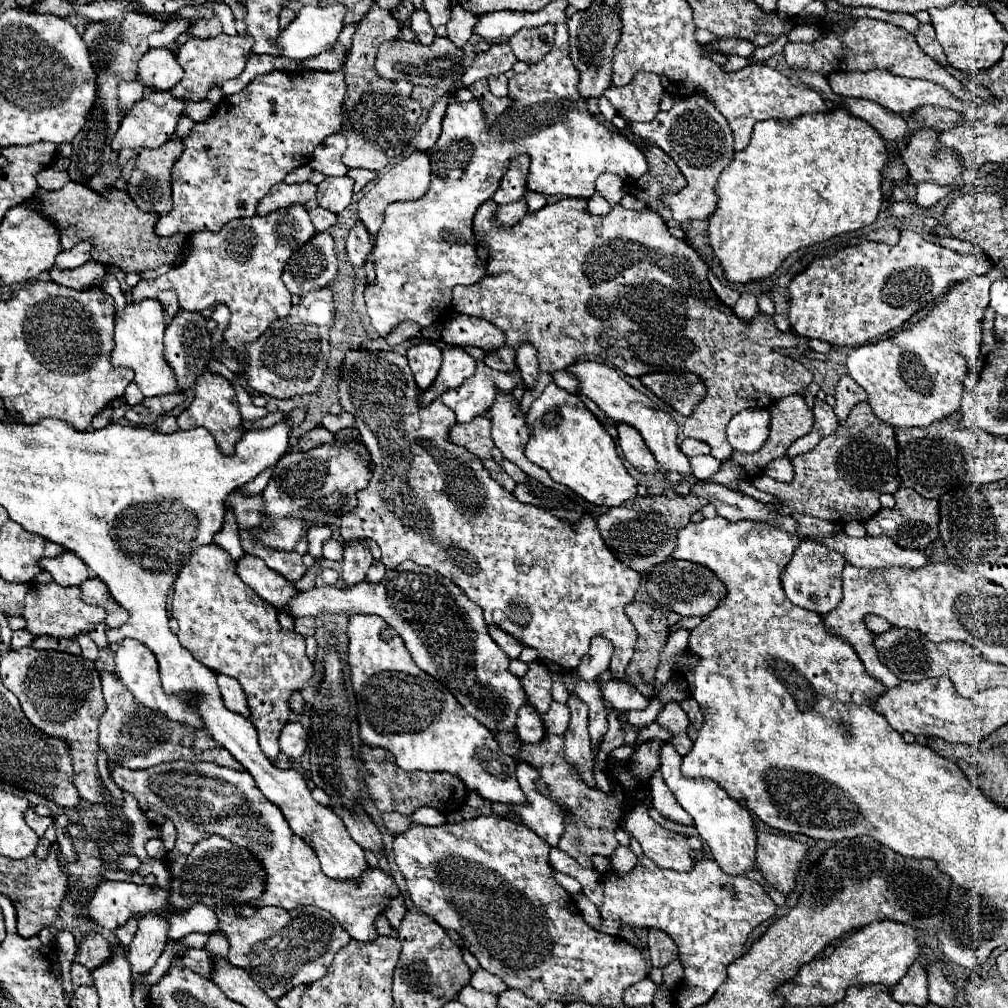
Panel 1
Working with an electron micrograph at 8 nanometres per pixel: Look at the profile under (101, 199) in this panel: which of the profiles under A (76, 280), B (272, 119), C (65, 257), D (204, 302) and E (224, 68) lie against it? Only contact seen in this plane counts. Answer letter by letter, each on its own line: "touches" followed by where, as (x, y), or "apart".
A: touches (97, 262)
B: touches (168, 235)
C: touches (78, 243)
D: touches (188, 255)
E: apart

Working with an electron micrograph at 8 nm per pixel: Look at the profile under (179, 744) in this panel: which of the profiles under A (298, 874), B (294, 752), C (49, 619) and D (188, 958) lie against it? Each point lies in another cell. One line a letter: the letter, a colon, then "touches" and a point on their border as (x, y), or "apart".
A: touches (177, 760)
B: apart
C: apart
D: apart

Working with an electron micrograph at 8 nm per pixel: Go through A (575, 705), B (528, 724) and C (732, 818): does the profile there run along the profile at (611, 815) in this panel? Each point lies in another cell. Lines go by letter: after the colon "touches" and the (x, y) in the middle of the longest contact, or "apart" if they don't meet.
A: touches (571, 766)
B: touches (535, 742)
C: touches (658, 755)

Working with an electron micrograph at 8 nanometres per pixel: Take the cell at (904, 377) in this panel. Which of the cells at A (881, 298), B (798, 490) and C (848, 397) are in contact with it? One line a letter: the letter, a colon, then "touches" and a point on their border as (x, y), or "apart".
A: touches (961, 281)
B: touches (879, 417)
C: touches (859, 385)

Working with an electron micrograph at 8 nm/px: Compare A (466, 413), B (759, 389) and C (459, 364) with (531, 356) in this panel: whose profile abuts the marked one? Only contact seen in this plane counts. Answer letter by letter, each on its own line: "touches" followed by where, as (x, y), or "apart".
A: touches (521, 376)
B: touches (534, 348)
C: apart

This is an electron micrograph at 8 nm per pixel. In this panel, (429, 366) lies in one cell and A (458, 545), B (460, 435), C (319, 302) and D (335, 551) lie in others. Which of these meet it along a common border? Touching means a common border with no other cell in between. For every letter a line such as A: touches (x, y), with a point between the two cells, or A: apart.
A: touches (413, 374)
B: apart
C: apart
D: apart

